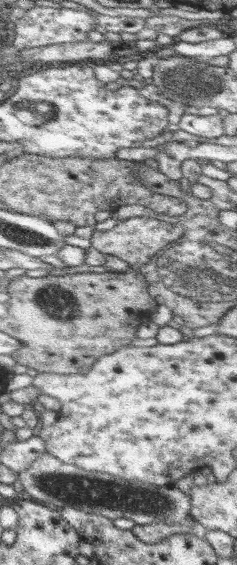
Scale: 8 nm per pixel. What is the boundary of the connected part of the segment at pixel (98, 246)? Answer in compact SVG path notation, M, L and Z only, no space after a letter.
M135 216L120 221L109 231L96 231L91 235L90 247L105 255L115 255L127 263L129 269L136 271L143 263L149 261L151 255L163 249L165 245L171 244L177 237L185 232L185 229L166 218L149 218L146 216Z

